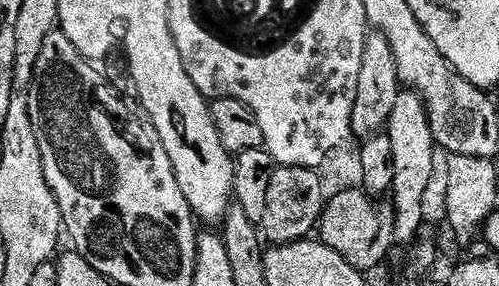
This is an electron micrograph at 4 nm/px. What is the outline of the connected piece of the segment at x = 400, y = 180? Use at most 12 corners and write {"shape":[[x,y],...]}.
{"shape":[[400,92],[386,132],[394,146],[395,244],[426,225],[422,201],[438,147],[428,103]]}

